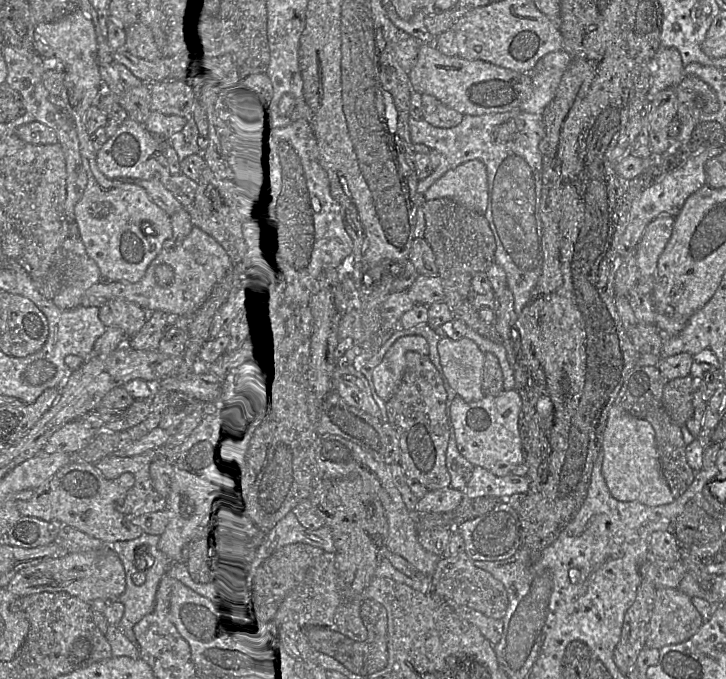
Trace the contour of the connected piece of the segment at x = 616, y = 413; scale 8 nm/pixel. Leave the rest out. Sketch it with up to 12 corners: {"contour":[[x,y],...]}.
{"contour":[[614,405],[601,444],[611,496],[675,500],[652,425]]}

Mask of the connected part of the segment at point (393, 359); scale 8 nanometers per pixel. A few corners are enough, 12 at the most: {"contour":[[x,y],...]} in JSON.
{"contour":[[421,335],[395,341],[372,373],[387,402],[399,389],[406,353],[429,354]]}

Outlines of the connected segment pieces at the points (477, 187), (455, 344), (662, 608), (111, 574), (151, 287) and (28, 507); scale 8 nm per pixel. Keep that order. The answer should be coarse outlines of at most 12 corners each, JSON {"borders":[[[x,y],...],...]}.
{"borders":[[[470,160],[448,170],[424,193],[485,214],[486,166]],[[445,336],[443,374],[465,402],[481,400],[485,353]],[[658,588],[645,647],[691,638],[703,624],[691,598]],[[109,545],[26,565],[17,597],[118,601],[126,573]],[[193,226],[138,282],[98,281],[80,305],[124,299],[191,317],[233,267]],[[68,463],[17,501],[105,544],[143,531],[117,510],[131,474]]]}

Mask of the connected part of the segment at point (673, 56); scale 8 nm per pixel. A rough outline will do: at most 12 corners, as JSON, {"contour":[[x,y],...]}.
{"contour":[[660,46],[650,63],[647,100],[685,76],[676,48]]}

